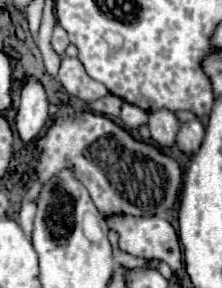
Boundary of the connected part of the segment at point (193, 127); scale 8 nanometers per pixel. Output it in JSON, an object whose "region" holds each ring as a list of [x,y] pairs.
{"region":[[[194,119],[194,121],[188,121],[188,123],[182,123],[182,127],[180,127],[180,131],[178,131],[178,137],[176,137],[176,145],[184,151],[184,153],[188,153],[188,155],[194,155],[198,149],[200,149],[200,145],[202,145],[202,141],[204,141],[204,125],[198,121],[198,119]]]}

